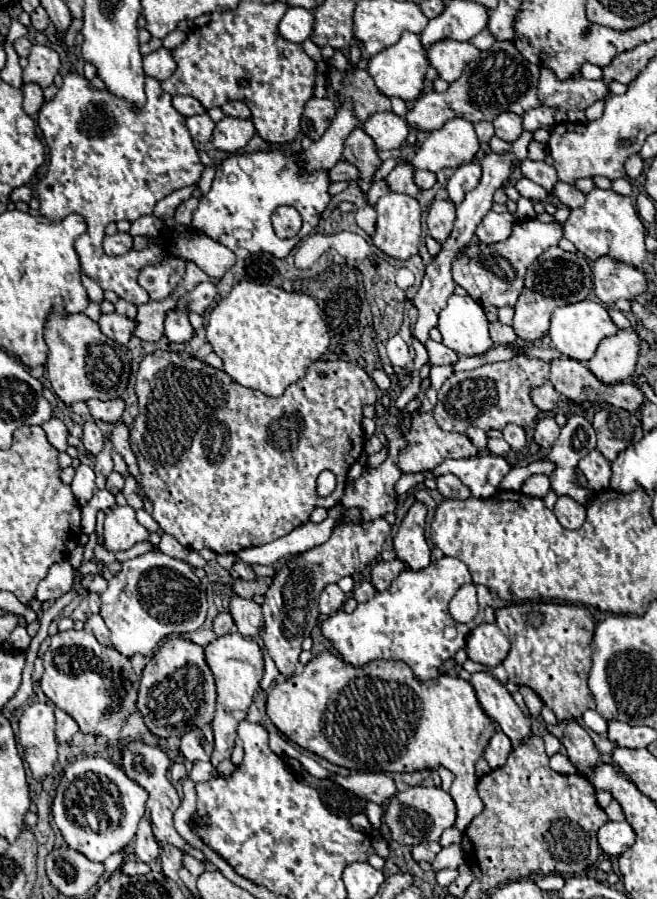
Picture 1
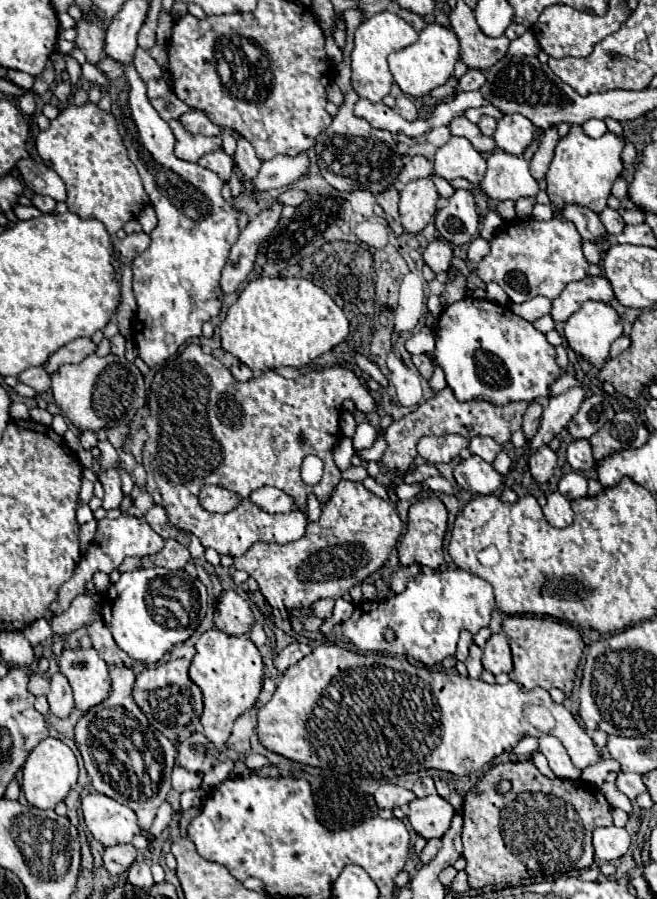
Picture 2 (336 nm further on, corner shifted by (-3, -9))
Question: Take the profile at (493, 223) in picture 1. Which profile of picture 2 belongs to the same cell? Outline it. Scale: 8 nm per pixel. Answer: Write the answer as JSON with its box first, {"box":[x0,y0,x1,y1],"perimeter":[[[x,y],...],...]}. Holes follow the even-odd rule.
{"box":[467,236,491,262],"perimeter":[[[477,236],[477,238],[471,242],[471,246],[469,246],[467,258],[473,260],[473,262],[479,262],[479,260],[483,260],[483,258],[489,254],[489,250],[491,250],[491,242],[485,240],[485,238],[481,238],[481,236]]]}

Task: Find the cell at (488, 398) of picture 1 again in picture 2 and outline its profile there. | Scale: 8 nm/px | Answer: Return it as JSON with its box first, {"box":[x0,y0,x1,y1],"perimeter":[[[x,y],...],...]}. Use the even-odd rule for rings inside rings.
{"box":[381,386,529,476],"perimeter":[[[447,386],[437,396],[425,400],[411,414],[403,416],[401,420],[395,420],[385,430],[387,450],[385,450],[383,458],[381,458],[381,464],[389,472],[403,474],[403,476],[409,474],[409,470],[413,466],[413,460],[417,456],[415,446],[417,446],[421,436],[445,436],[445,434],[461,434],[465,438],[489,436],[497,444],[505,444],[505,442],[509,442],[509,438],[511,438],[511,434],[515,430],[521,430],[521,416],[523,416],[527,406],[529,406],[529,402],[509,402],[505,406],[497,406],[497,404],[491,404],[487,400],[459,402],[455,398],[453,390]]]}

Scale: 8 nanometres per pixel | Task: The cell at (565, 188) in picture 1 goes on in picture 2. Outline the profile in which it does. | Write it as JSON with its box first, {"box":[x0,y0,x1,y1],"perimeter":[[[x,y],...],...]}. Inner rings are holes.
{"box":[599,208,625,234],"perimeter":[[[605,208],[605,210],[599,214],[599,218],[601,218],[601,222],[603,222],[603,226],[605,226],[605,230],[607,230],[609,234],[619,234],[619,232],[623,230],[623,226],[625,226],[621,214],[619,214],[617,210],[613,210],[613,208]]]}

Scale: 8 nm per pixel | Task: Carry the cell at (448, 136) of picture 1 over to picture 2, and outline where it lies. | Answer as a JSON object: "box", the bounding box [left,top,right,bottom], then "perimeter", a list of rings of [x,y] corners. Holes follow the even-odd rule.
{"box":[435,136,485,198],"perimeter":[[[451,136],[447,144],[437,148],[435,152],[435,174],[453,180],[453,178],[465,178],[475,186],[477,198],[485,196],[479,188],[483,176],[485,176],[485,158],[473,148],[473,144],[467,138]]]}

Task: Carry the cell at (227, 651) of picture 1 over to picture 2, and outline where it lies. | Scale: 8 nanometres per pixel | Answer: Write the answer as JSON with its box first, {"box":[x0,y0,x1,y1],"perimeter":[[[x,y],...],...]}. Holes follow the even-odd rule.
{"box":[189,628,263,752],"perimeter":[[[213,628],[201,634],[197,640],[197,654],[191,660],[189,678],[203,692],[203,714],[201,724],[205,728],[205,736],[215,744],[217,752],[227,748],[227,740],[231,736],[233,722],[255,706],[261,682],[263,682],[263,660],[257,646],[247,636],[227,636],[221,630]]]}

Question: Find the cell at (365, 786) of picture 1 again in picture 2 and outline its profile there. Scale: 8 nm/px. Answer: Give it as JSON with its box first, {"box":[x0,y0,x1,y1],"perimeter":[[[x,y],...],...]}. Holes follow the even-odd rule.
{"box":[373,784,415,808],"perimeter":[[[383,784],[377,788],[377,792],[373,794],[375,796],[375,802],[379,808],[403,808],[407,806],[415,794],[401,788],[401,786],[395,786],[395,784]]]}

